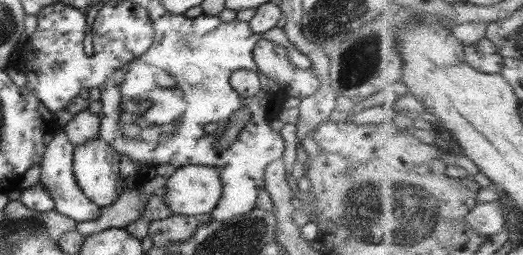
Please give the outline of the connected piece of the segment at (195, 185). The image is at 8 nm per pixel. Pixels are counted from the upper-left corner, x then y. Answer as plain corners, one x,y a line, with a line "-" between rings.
185,165
166,178
159,194
172,214
210,213
221,196
220,176
212,166

